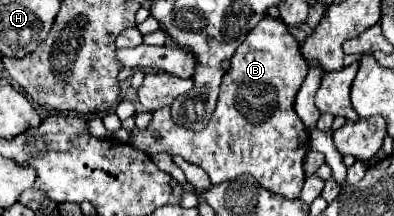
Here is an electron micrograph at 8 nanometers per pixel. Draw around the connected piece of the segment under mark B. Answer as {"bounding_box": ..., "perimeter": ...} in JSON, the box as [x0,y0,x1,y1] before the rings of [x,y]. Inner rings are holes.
{"bounding_box":[130,16,310,200],"perimeter":[[[264,16],[236,48],[230,62],[230,70],[220,84],[216,110],[204,130],[192,132],[180,128],[172,124],[170,108],[160,108],[154,112],[146,130],[130,136],[130,144],[148,156],[158,152],[182,156],[186,162],[204,168],[212,184],[234,180],[240,174],[252,174],[262,188],[294,200],[304,184],[302,162],[310,150],[310,136],[292,108],[294,96],[308,74],[298,42],[280,18]],[[154,132],[160,132],[160,140],[154,140]]]}

